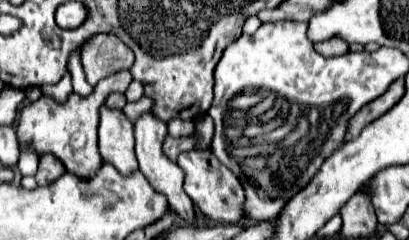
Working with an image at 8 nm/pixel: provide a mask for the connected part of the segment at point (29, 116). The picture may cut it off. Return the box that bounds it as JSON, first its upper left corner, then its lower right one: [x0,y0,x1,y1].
[16,71,132,179]

